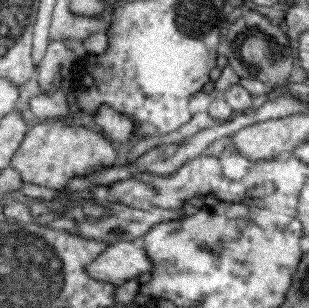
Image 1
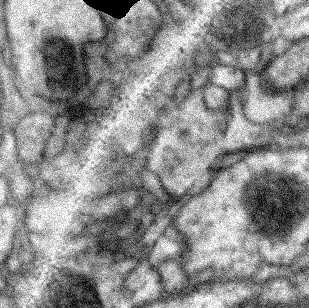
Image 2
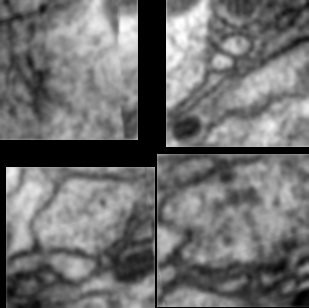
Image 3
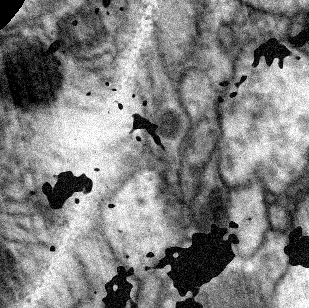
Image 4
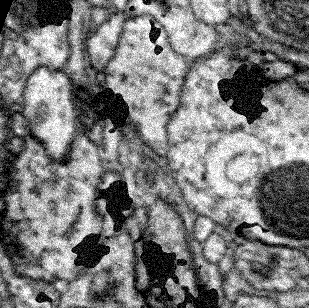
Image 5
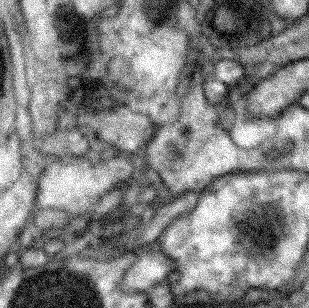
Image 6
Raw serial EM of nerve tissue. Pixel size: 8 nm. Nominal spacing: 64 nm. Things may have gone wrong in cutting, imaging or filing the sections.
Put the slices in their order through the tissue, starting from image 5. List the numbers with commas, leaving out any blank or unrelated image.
5, 3, 4, 1, 6, 2

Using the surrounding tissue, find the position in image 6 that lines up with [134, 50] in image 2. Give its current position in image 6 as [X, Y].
[146, 25]

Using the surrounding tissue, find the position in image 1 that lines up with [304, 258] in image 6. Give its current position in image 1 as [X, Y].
[273, 304]

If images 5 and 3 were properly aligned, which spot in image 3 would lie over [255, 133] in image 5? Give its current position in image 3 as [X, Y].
[89, 66]

